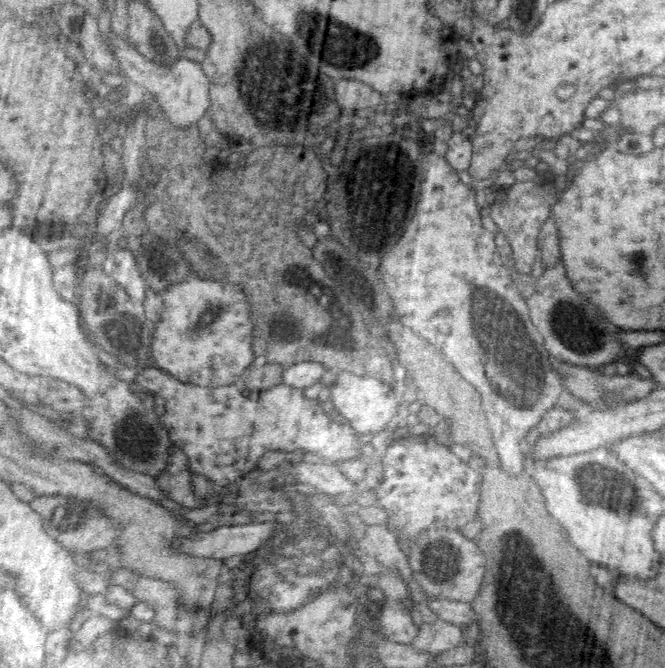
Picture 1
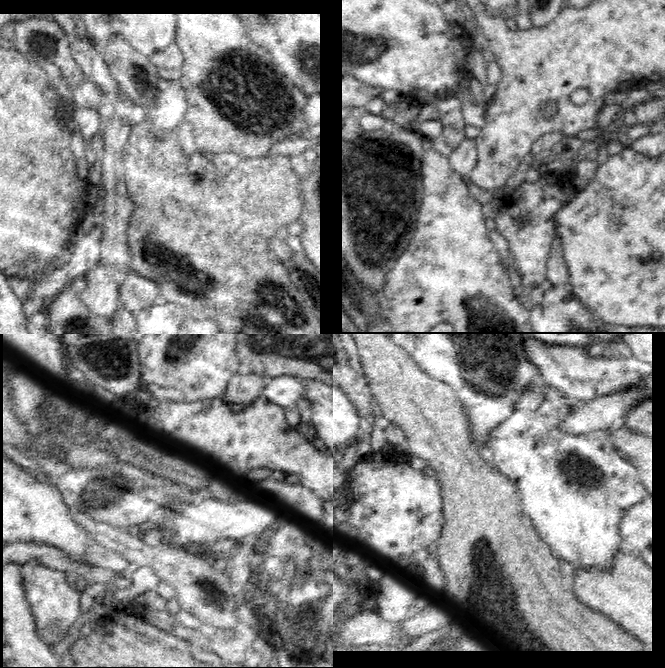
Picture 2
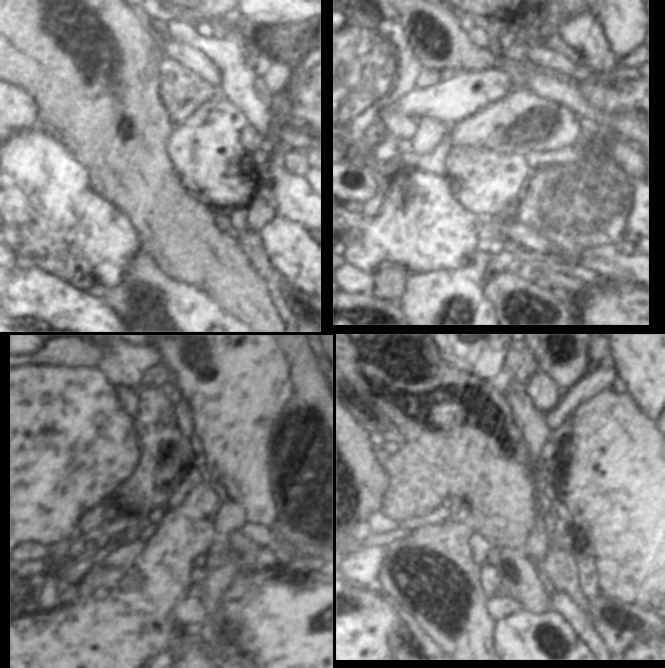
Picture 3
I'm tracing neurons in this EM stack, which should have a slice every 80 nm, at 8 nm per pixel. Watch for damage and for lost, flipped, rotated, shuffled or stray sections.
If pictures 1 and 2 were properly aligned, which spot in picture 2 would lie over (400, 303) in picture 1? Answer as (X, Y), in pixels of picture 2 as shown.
(397, 322)

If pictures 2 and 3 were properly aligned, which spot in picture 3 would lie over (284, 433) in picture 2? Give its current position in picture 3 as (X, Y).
(340, 239)

